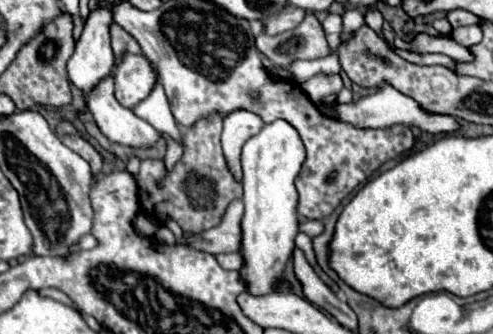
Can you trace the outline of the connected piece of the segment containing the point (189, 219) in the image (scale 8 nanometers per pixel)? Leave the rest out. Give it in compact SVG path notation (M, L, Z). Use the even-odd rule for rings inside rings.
M219 116L197 122L193 128L183 132L183 138L185 138L185 154L165 180L161 180L165 176L163 162L159 160L141 162L141 170L139 170L141 210L153 216L167 214L173 220L177 220L183 230L201 232L221 222L227 204L235 198L241 198L241 184L233 180L225 164L225 156L221 150Z

